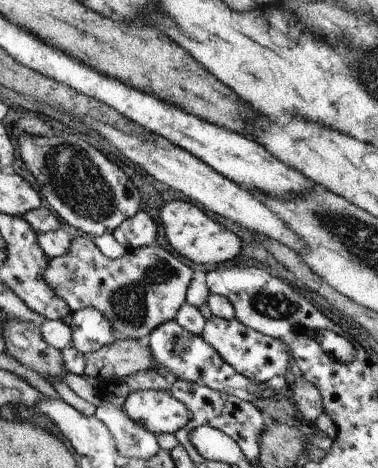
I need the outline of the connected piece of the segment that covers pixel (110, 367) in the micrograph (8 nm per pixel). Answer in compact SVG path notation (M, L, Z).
M117 338L110 346L86 353L84 358L85 373L96 380L123 380L139 371L156 371L155 354L148 346L141 346L136 338Z

